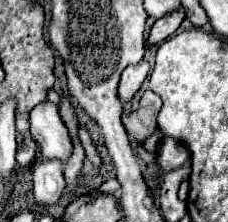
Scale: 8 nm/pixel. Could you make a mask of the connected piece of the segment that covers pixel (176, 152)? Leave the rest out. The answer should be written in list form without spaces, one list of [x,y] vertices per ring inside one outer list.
[[[163,138],[157,146],[157,164],[163,172],[171,172],[181,168],[189,160],[185,146],[175,138]]]

